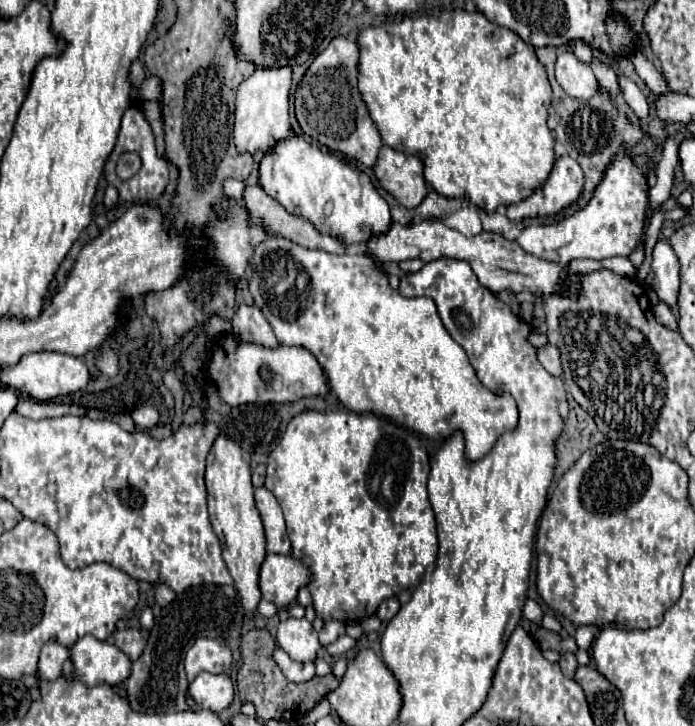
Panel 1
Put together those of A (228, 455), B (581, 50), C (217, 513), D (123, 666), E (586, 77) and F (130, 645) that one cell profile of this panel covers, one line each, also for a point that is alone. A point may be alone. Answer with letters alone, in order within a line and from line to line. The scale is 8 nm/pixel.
A C
B
D
E
F

